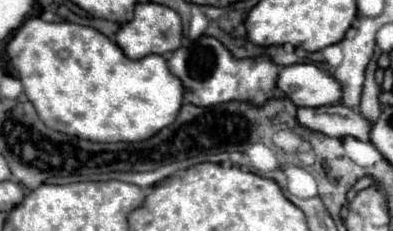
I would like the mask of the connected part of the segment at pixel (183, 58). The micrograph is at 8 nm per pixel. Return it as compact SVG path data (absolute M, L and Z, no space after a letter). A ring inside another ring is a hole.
M211 36L185 40L183 46L169 56L169 66L185 86L185 102L195 106L215 106L231 100L263 106L271 98L285 98L277 86L279 64L275 64L269 56L235 58L217 38Z

